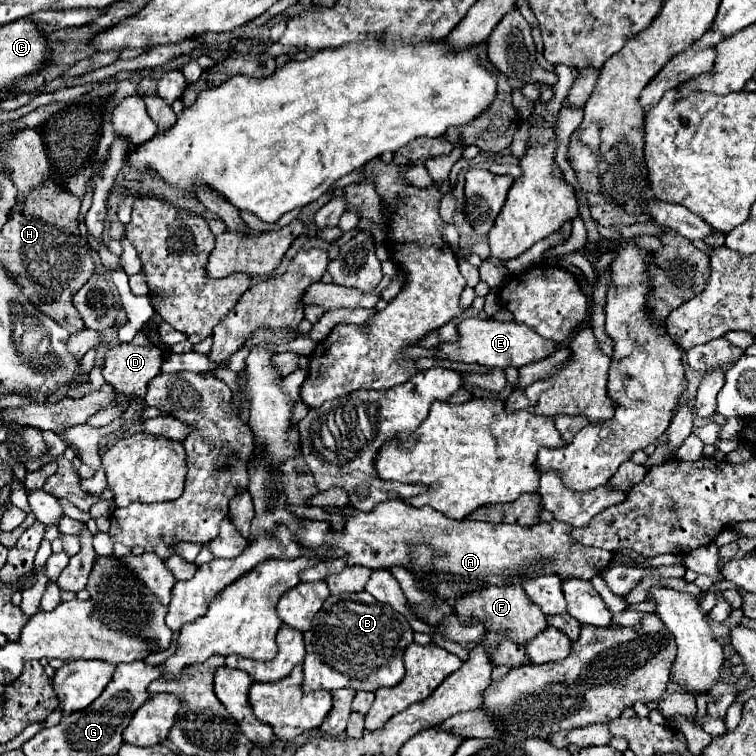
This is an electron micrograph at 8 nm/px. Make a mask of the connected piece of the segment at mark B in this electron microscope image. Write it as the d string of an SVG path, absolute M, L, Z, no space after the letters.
M356 592L356 594L336 594L328 596L324 606L316 612L316 618L312 620L312 630L304 632L304 646L306 646L306 658L304 658L304 692L314 690L336 690L336 688L352 688L352 690L378 690L382 686L396 686L404 678L404 652L406 646L412 644L412 626L408 618L400 612L396 612L390 604L378 602L368 592Z

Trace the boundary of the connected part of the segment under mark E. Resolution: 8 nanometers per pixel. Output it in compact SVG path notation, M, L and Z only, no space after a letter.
M468 318L458 324L458 330L460 330L460 336L456 342L438 346L444 358L456 360L456 362L484 364L484 366L498 366L498 368L506 368L506 366L520 368L530 362L538 362L538 360L554 354L560 348L558 342L540 338L532 330L532 326L524 326L518 322L496 322L492 318Z

